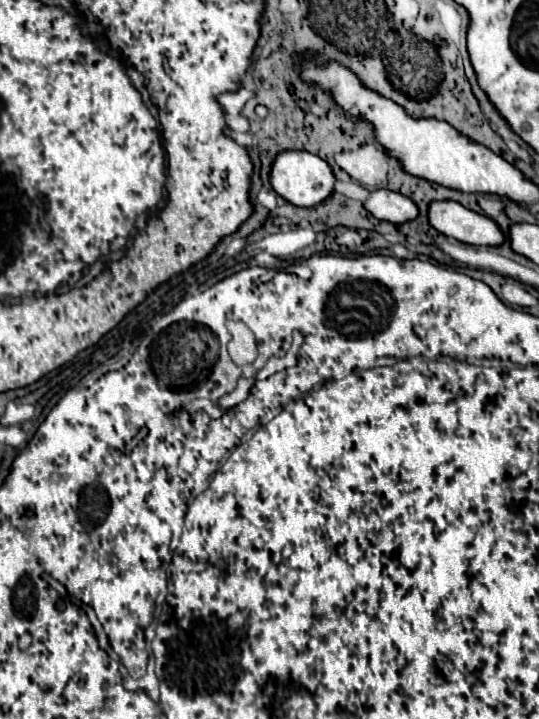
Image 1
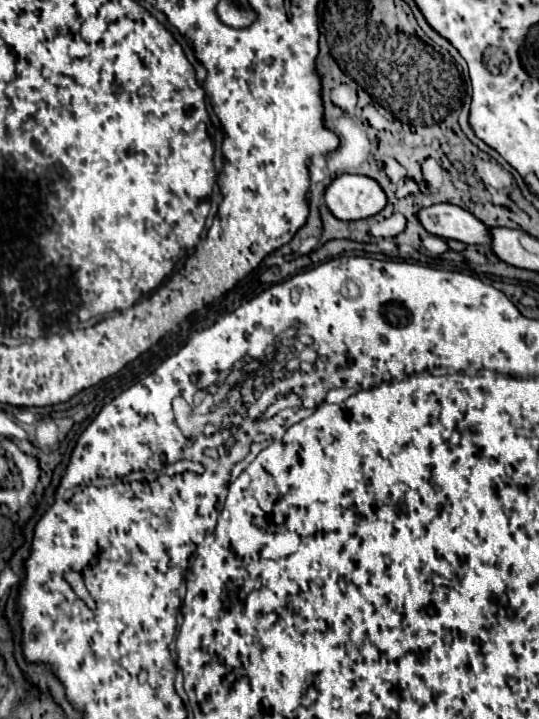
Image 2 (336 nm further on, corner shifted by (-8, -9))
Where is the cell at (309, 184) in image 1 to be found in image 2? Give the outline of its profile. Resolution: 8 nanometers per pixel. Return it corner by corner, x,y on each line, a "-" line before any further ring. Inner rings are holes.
340,175
326,189
326,205
342,221
366,219
386,207
386,193
366,175

